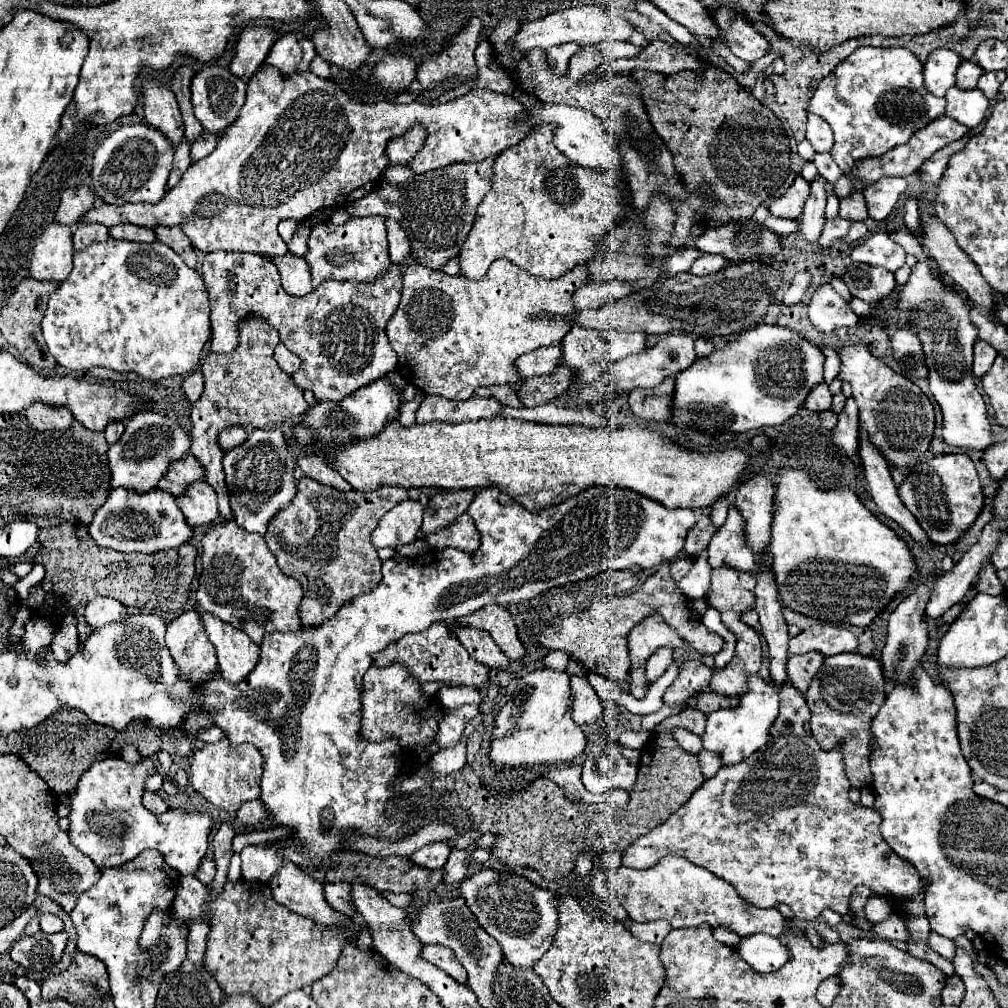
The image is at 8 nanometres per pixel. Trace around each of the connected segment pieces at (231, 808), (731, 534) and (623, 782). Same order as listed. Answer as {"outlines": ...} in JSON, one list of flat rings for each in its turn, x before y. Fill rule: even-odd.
{"outlines":[[[224,739,212,745,196,749,192,757,192,787,214,803,218,809,236,813,242,803,260,797,260,777,262,777,262,755,254,745,230,747]],[[730,507,728,519,720,531,710,541,708,547,708,565,710,567,738,567,740,571,754,571,756,561,754,553,746,547,744,535,742,535,742,517,738,517,738,511]],[[614,747,608,753,586,757,582,769,582,783,590,793,606,793,612,787,622,787,632,793,638,773]]]}

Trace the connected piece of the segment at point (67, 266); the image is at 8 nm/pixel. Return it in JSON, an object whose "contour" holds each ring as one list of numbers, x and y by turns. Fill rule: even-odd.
{"contour":[[52,223,38,239,32,251,30,277,38,281,62,283,72,271,72,231]]}

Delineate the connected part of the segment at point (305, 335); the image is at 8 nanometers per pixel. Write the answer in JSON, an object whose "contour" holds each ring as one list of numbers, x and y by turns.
{"contour":[[214,251,204,257,202,263,202,279,210,293,210,319,212,319,212,341,210,351,214,353,232,353,238,347,238,331,240,323,248,317,260,317,270,327,274,327,280,333,280,341,300,357,302,365,292,375,292,381,302,391,314,393,316,399,328,399,328,401,340,401,346,395,354,393,356,389,384,377,386,373,396,369,396,355,390,347,384,327,394,315,398,303,400,303,400,291,402,291,402,269,400,265,392,263,378,279,370,283,360,281,326,281,316,291,304,295,304,297,292,297,288,295,280,285,280,273,278,267,272,261,260,259,258,255,250,253,224,253]]}

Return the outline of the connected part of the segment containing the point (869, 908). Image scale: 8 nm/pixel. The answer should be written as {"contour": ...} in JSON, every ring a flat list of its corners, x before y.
{"contour":[[874,897,870,899,870,903,866,903,866,917,872,921,872,923,878,923,882,919,886,919,888,915,892,915,892,907,890,907,890,901,884,899,884,897]]}

